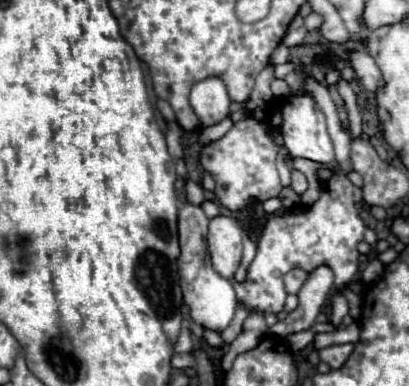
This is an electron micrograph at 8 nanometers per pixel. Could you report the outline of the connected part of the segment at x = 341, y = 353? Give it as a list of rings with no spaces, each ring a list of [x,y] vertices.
[[[346,343],[346,345],[332,345],[332,347],[324,347],[318,351],[320,359],[324,363],[328,363],[332,369],[340,369],[344,365],[344,361],[348,359],[348,355],[352,353],[354,345]]]

